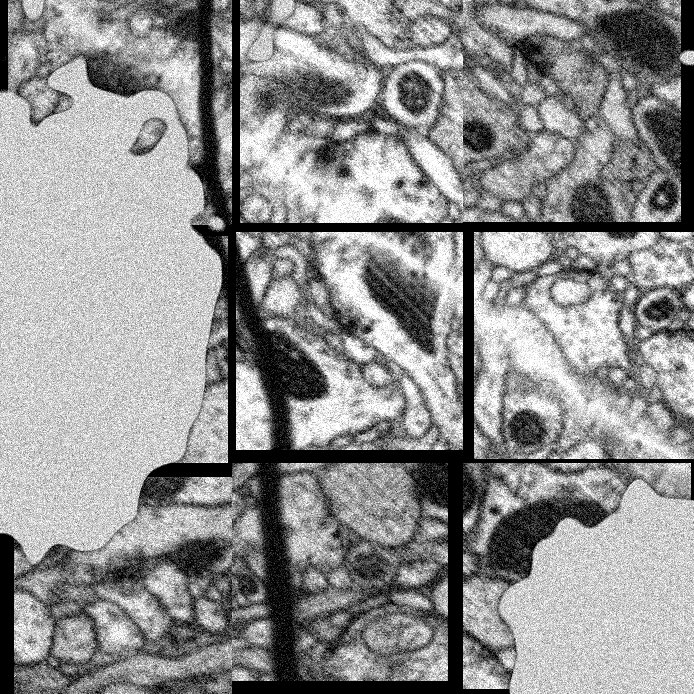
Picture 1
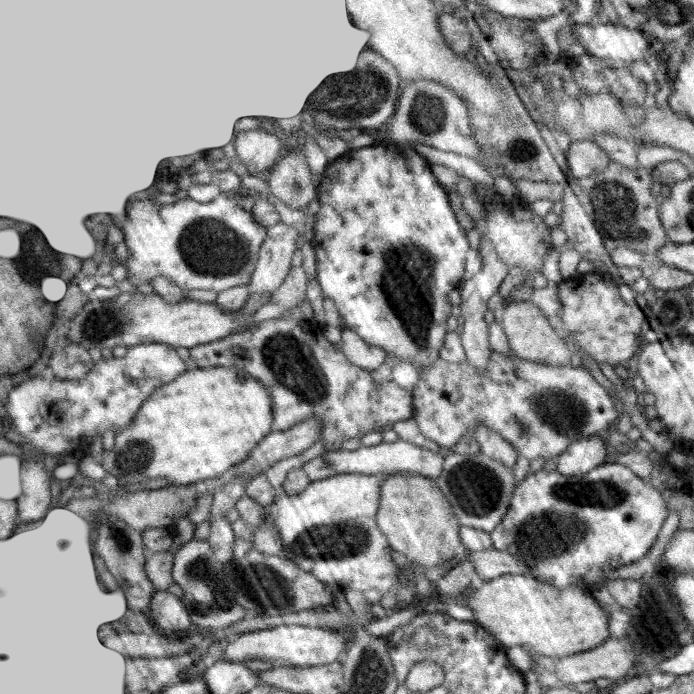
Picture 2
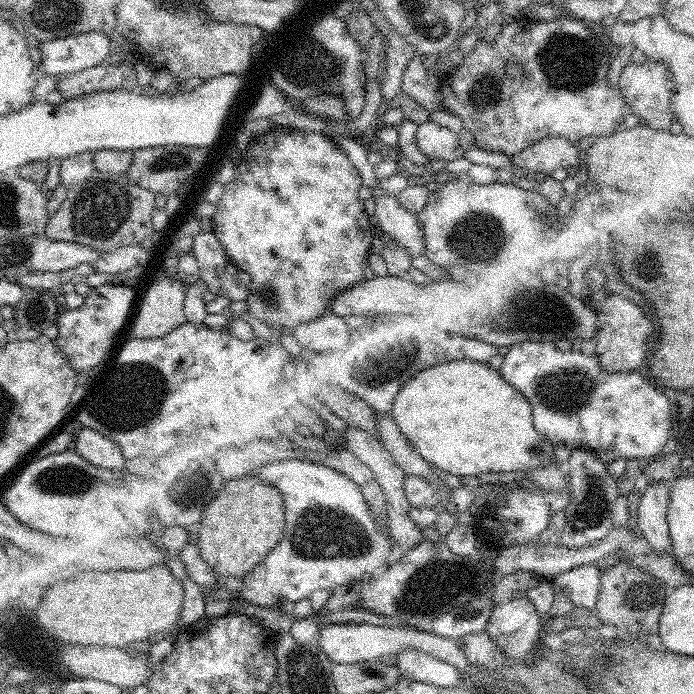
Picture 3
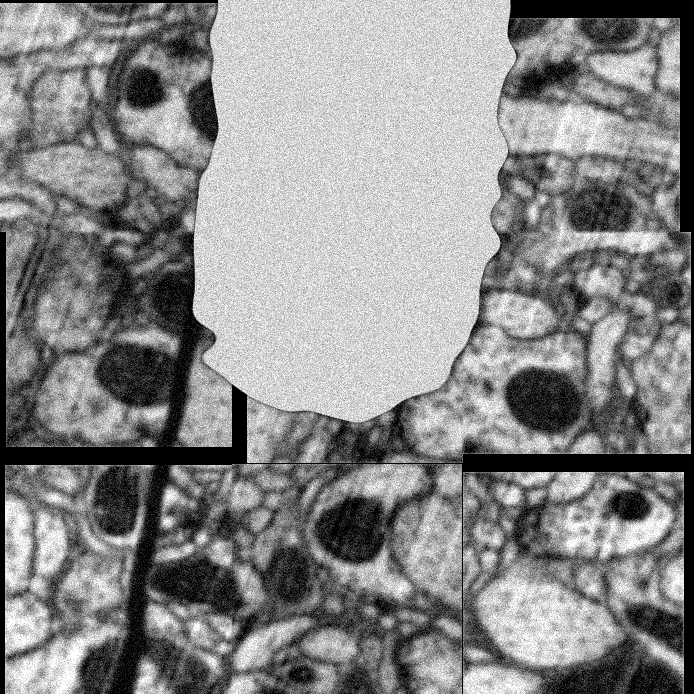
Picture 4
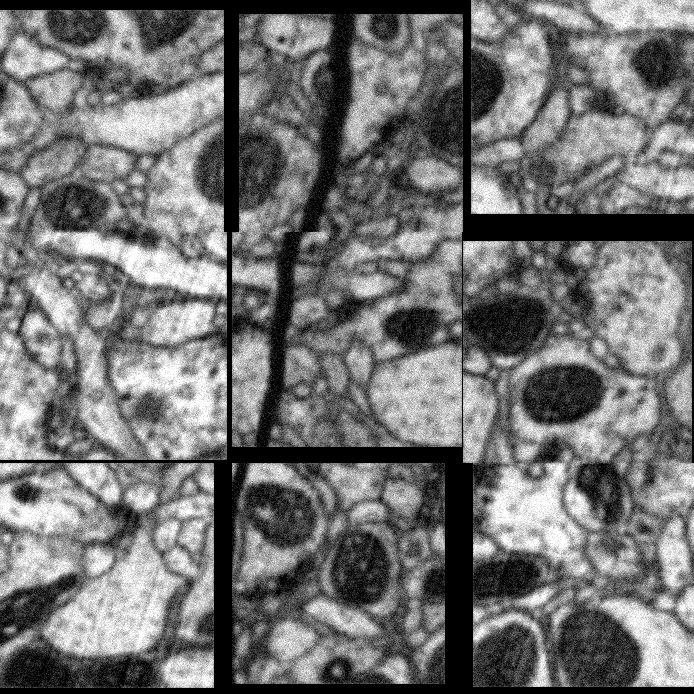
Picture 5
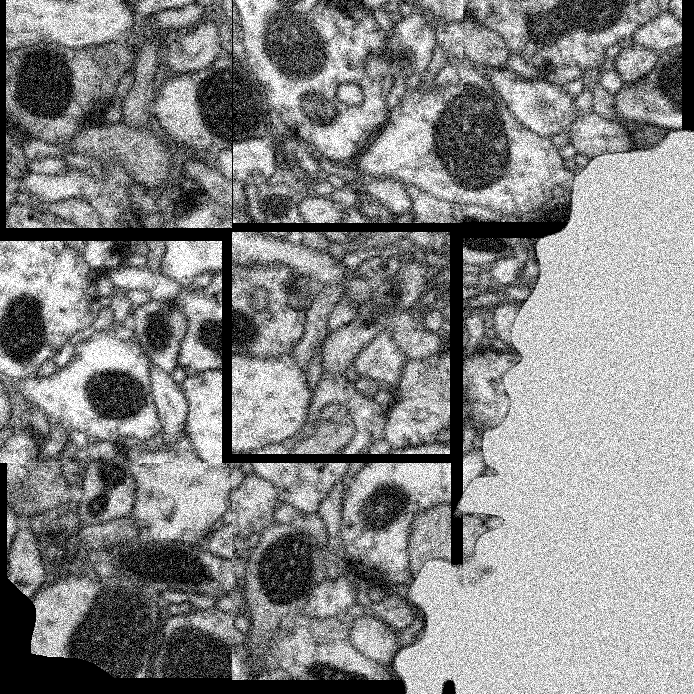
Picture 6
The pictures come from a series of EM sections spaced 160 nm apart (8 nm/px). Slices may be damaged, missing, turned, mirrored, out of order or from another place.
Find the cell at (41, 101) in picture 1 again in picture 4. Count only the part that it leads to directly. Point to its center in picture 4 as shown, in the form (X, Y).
(61, 102)

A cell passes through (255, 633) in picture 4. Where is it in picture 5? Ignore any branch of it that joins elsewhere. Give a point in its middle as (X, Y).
(352, 622)

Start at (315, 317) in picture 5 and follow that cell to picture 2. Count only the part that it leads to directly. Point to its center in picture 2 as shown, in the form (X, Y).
(366, 357)

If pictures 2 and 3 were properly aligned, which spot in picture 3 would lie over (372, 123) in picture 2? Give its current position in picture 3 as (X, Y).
(301, 100)

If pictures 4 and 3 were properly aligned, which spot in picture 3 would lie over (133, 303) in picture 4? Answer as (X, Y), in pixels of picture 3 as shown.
(570, 314)

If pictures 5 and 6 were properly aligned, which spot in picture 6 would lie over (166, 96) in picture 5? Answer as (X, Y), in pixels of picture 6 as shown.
(524, 75)

